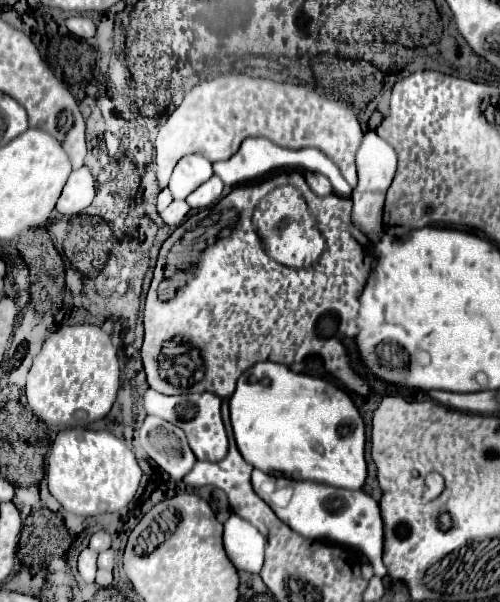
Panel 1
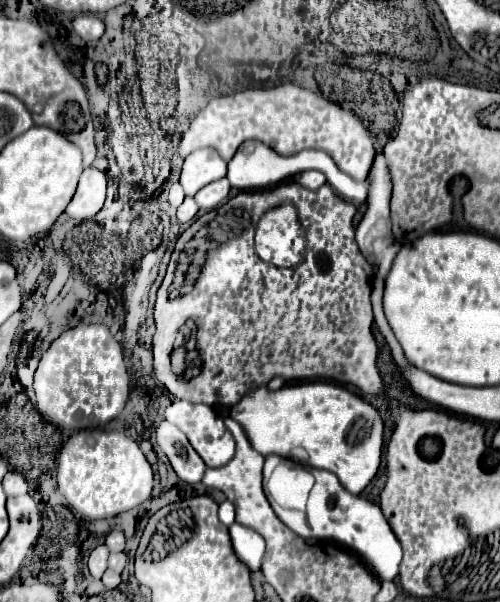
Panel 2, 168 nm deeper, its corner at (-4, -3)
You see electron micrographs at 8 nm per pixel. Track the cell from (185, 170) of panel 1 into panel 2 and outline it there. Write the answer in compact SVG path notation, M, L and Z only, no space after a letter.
M201 148L191 152L181 170L181 186L185 190L185 196L195 196L203 186L223 178L227 174L227 162L217 156L211 148Z

